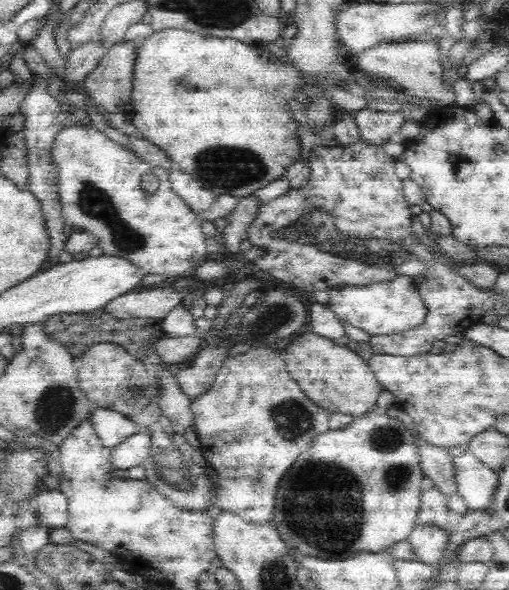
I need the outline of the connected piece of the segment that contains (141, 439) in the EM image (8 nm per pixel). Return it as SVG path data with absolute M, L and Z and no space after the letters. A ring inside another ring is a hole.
M149 430L140 431L123 439L115 448L110 449L110 459L113 469L129 470L133 466L144 464L149 456L151 437Z

